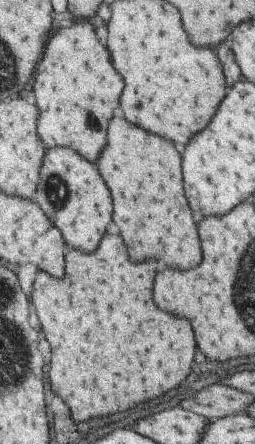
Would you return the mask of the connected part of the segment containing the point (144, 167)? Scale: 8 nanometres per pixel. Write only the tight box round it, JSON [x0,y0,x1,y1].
[98,117,202,269]

